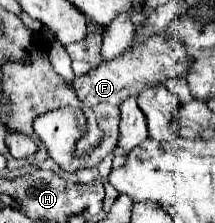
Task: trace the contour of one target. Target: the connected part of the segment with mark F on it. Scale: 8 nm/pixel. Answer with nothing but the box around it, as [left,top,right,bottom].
[69,36,189,162]

